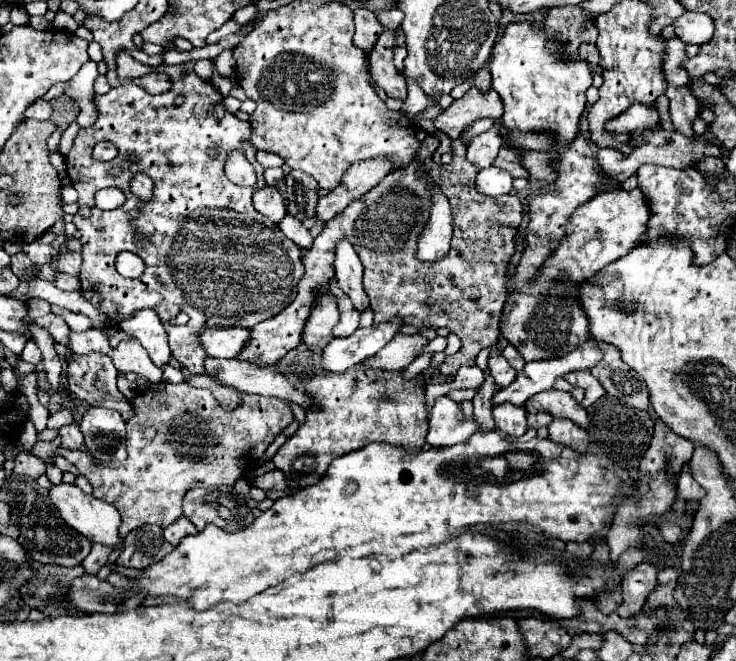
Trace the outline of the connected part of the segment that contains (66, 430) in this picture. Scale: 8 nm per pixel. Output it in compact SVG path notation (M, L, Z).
M71 422L67 426L61 426L59 428L59 436L61 436L61 444L63 446L69 446L71 450L77 450L77 448L83 446L83 434L81 434L77 422Z

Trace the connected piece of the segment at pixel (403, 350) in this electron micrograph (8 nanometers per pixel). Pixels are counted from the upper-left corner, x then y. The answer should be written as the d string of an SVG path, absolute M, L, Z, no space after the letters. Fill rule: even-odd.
M397 334L389 346L381 348L373 358L367 358L365 362L369 362L369 366L377 366L379 370L405 368L425 350L427 344L429 340L423 334Z

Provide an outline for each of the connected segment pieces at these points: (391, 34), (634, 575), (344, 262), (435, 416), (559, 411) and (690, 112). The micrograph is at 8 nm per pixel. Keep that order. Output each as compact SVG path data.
M383 30L383 34L377 38L373 50L367 54L369 74L373 82L387 92L391 98L407 98L405 78L401 78L399 70L393 64L393 46L397 40L397 30Z
M649 562L637 564L635 568L631 568L625 574L625 578L621 580L623 602L617 608L619 616L629 618L643 608L647 596L653 592L653 586L657 586L657 574L659 574L657 566L653 566Z
M341 238L335 248L335 276L337 276L339 288L353 300L353 306L359 312L365 310L369 306L369 300L367 300L367 294L361 284L363 264L361 264L355 248L345 238Z
M441 396L435 400L431 408L427 444L431 444L433 448L461 444L477 430L479 430L479 424L463 416L463 408L459 402L447 396Z
M545 390L545 392L539 392L535 394L533 398L529 398L525 402L525 408L529 412L541 412L541 410L549 410L551 416L557 416L557 418L569 418L573 422L577 422L579 426L589 426L589 418L587 418L587 412L581 404L575 402L575 398L569 394L569 392L561 392L561 390Z
M669 84L665 94L669 98L669 114L671 114L675 132L679 132L687 138L695 138L693 120L699 114L697 114L697 98L693 96L693 92L687 86Z

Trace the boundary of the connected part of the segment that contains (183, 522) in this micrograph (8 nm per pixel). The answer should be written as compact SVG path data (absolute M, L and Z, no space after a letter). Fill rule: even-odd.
M185 516L177 518L173 524L169 524L169 526L163 528L163 536L165 536L173 546L177 546L181 538L185 538L185 536L189 536L189 534L195 534L195 532L197 532L197 528L195 528L193 522L189 522L189 518L185 518Z

